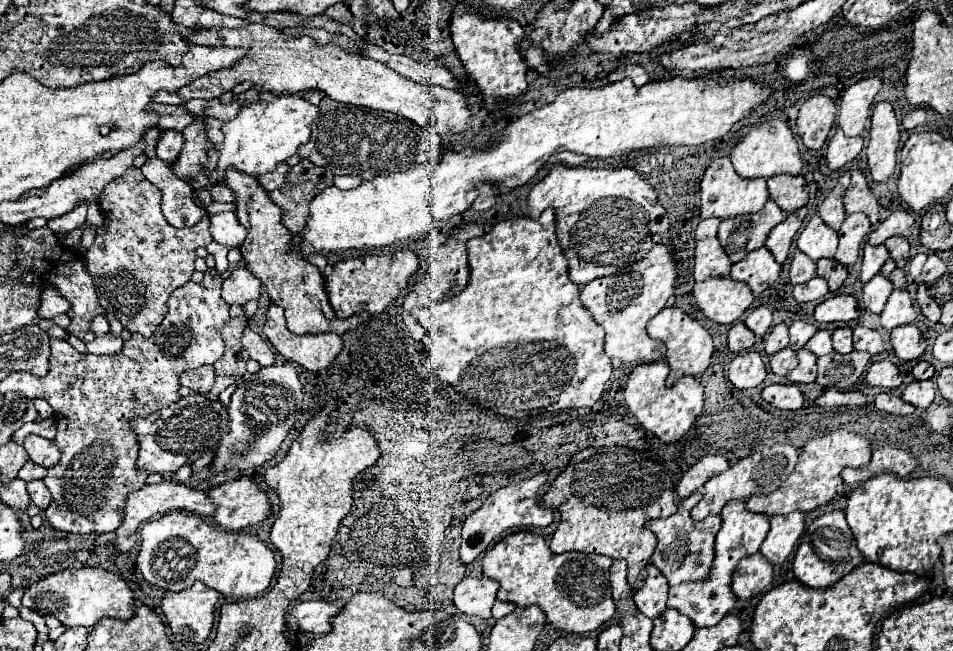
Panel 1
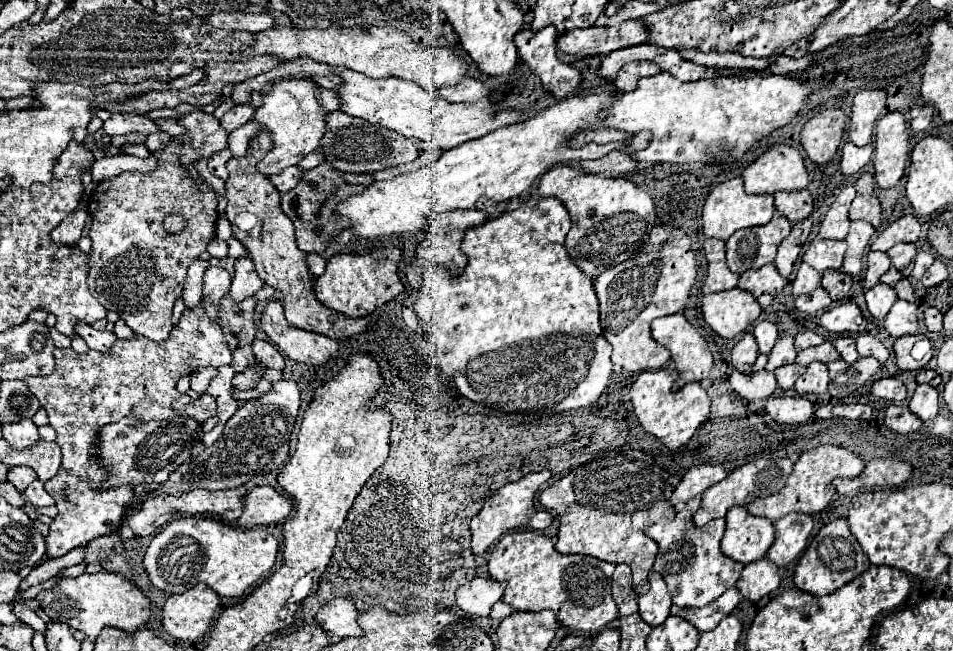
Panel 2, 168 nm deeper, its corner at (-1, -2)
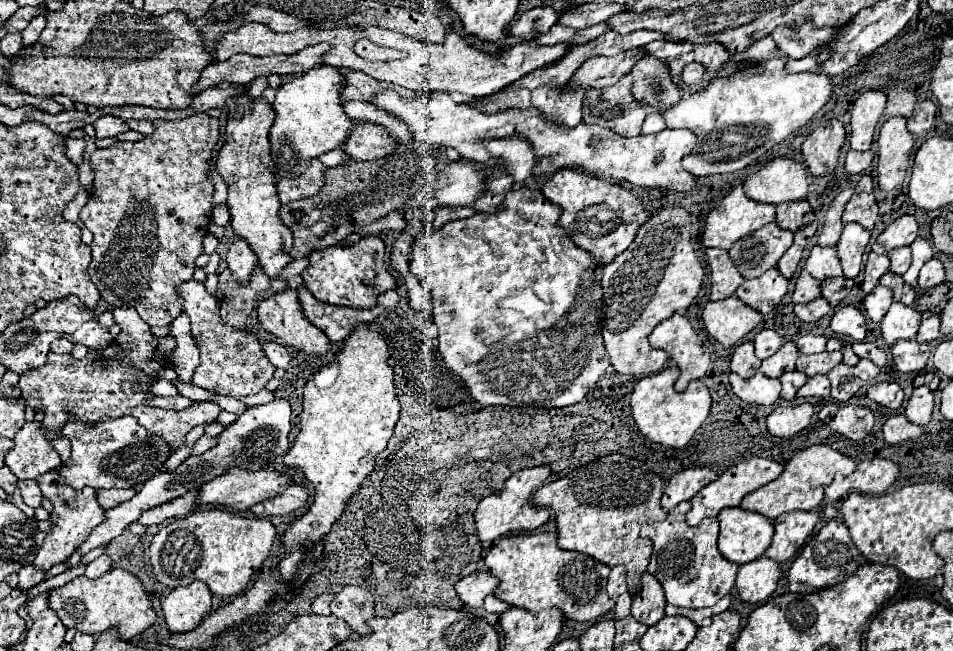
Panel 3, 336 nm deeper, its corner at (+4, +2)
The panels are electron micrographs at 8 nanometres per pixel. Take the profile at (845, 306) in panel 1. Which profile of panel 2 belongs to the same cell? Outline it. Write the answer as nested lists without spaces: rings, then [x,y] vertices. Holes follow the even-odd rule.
[[[841,303],[823,313],[821,325],[833,333],[863,333],[867,319],[855,303]]]

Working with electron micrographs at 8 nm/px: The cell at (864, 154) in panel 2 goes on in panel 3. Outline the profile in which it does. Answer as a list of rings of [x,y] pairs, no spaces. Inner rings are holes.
[[[848,151],[846,153],[846,161],[844,161],[844,169],[848,171],[848,173],[852,173],[852,175],[856,175],[856,173],[864,173],[866,169],[870,169],[870,165],[872,165],[872,157],[874,157],[874,153],[872,151],[862,151],[862,153],[858,153],[858,151]]]

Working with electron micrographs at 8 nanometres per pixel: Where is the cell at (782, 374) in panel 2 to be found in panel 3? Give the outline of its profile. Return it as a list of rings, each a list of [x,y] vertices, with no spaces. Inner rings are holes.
[[[786,371],[786,373],[780,377],[780,381],[782,381],[782,393],[780,393],[780,395],[782,395],[784,399],[794,399],[798,387],[804,385],[804,379],[806,379],[806,375],[800,373],[800,371]]]

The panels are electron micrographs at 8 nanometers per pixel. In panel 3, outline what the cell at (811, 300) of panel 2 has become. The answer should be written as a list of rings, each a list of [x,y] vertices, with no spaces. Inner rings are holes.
[[[816,297],[810,303],[796,303],[794,305],[794,313],[798,315],[798,319],[802,321],[818,321],[820,317],[828,315],[832,311],[832,307],[828,305],[828,301],[824,297]]]

